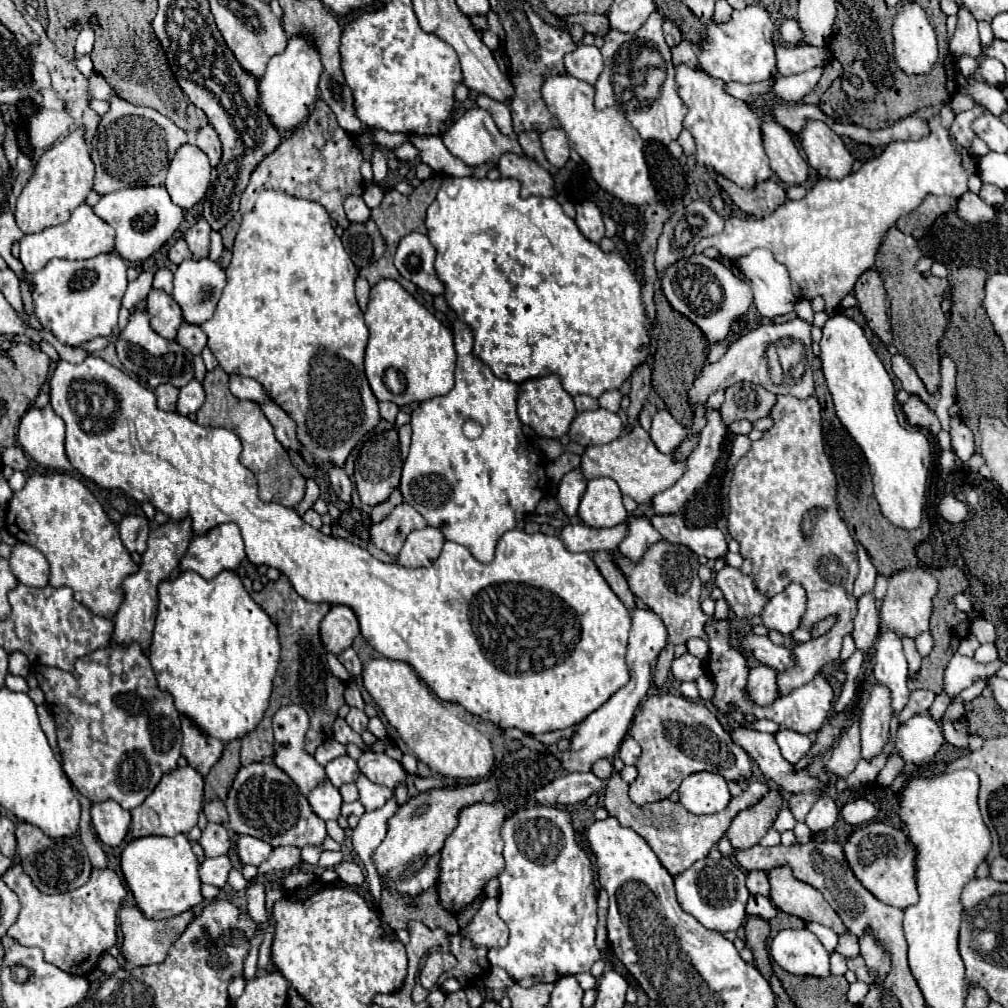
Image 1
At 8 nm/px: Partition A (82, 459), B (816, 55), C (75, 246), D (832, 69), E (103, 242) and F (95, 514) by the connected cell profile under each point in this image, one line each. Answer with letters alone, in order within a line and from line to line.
A
B
C E
D
F

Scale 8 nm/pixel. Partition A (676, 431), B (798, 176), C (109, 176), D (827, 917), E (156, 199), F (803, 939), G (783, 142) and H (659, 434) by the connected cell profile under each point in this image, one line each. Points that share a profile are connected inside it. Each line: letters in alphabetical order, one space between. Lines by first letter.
A H
B G
C
D
E
F

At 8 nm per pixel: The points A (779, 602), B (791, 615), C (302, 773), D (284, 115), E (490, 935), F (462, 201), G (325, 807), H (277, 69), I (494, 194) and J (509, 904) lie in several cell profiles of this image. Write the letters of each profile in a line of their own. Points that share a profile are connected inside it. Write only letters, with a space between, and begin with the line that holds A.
A B
C
D H
E
F I
G
J

